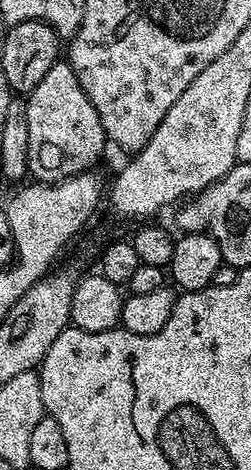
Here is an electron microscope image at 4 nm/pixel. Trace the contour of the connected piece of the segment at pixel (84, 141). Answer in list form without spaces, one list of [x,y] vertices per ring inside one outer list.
[[[58,61],[47,69],[43,81],[28,92],[25,104],[27,113],[27,161],[29,175],[38,183],[58,183],[76,175],[92,172],[107,148],[103,121],[95,113],[95,105],[87,101],[75,69],[68,61]]]

